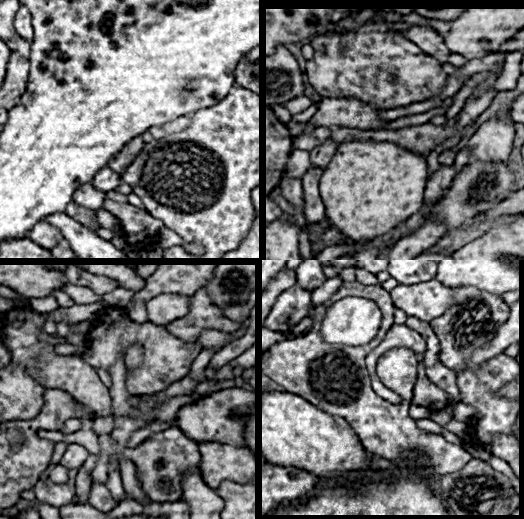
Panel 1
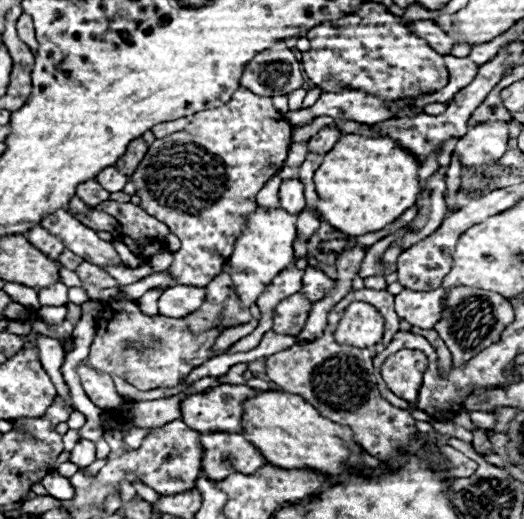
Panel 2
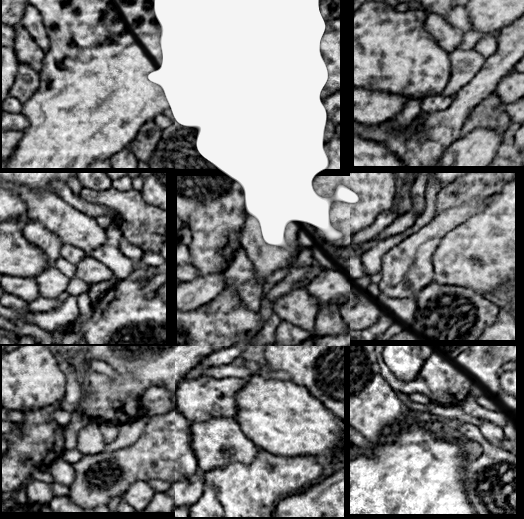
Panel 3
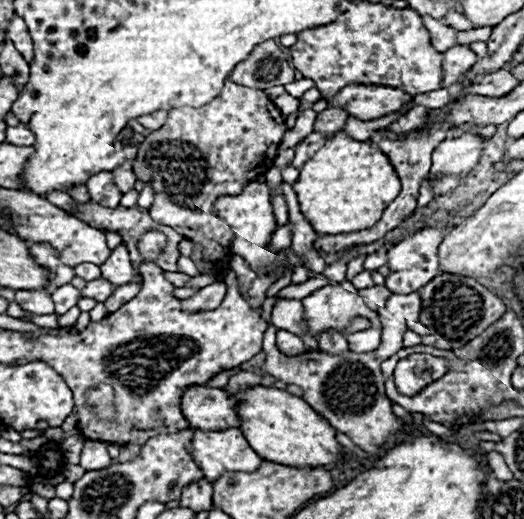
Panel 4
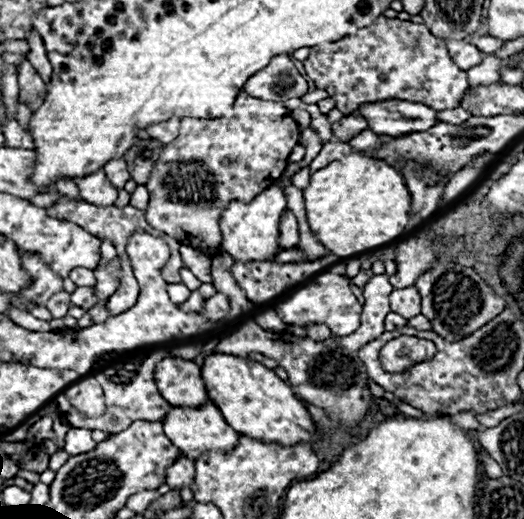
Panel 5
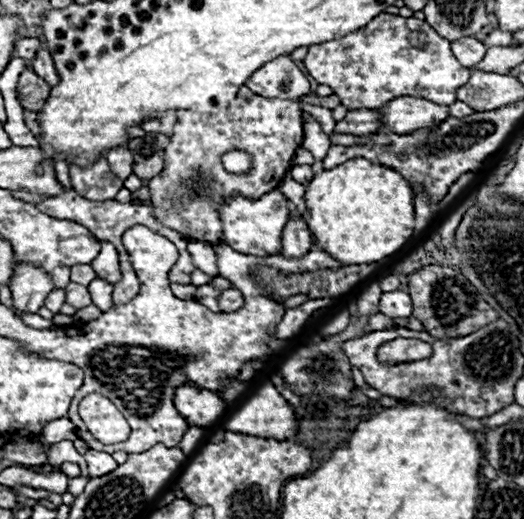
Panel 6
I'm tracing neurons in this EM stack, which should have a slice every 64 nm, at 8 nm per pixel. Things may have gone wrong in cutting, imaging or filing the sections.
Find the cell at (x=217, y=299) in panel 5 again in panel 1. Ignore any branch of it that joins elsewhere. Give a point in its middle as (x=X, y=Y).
(x=164, y=309)

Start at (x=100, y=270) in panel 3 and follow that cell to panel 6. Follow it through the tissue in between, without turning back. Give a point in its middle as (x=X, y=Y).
(x=76, y=294)

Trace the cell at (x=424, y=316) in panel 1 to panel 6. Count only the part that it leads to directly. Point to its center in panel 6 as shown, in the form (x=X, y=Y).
(x=396, y=305)

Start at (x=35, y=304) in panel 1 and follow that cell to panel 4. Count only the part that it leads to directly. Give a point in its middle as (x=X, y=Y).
(x=65, y=297)

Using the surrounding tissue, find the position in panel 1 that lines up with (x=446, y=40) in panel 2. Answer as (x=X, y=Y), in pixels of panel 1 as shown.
(x=450, y=49)

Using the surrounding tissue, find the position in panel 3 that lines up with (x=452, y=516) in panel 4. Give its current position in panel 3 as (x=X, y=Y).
(x=445, y=495)

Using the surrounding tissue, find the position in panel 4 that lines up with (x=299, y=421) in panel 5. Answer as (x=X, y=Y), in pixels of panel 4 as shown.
(x=316, y=439)

